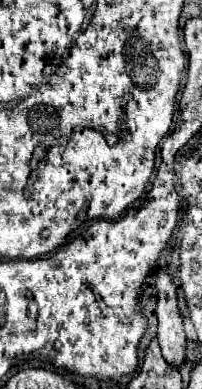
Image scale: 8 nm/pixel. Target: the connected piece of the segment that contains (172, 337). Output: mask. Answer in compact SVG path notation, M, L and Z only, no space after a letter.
M158 271L156 291L158 291L158 307L156 307L158 343L162 347L164 359L172 365L180 365L184 359L186 337L182 331L182 317L178 311L176 287L172 285L172 279L164 271Z

